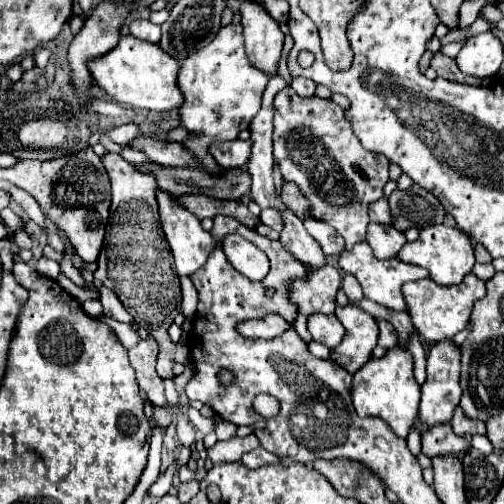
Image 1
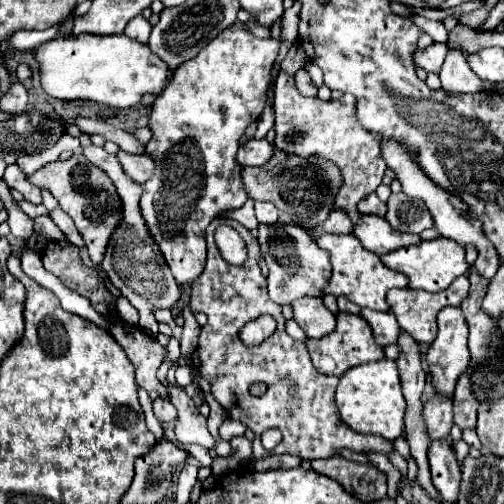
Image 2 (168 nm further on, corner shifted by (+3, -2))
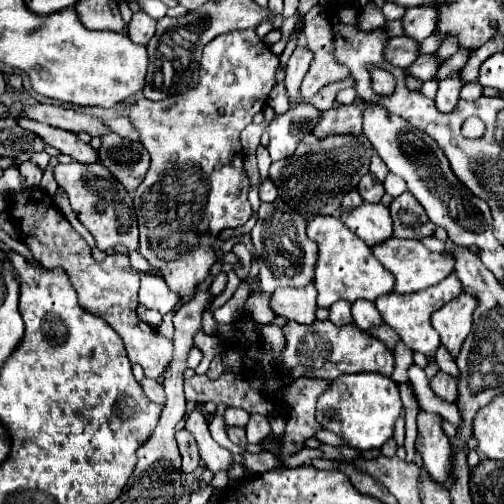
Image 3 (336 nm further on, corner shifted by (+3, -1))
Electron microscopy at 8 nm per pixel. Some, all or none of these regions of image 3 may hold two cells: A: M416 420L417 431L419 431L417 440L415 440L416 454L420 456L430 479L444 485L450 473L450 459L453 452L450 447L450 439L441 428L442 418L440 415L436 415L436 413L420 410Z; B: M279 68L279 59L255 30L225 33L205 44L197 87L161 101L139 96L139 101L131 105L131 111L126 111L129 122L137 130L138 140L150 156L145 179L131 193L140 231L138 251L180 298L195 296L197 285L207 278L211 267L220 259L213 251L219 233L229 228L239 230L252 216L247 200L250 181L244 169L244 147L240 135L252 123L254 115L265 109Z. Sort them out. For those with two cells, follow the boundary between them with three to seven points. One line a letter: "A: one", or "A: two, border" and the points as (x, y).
A: one
B: one

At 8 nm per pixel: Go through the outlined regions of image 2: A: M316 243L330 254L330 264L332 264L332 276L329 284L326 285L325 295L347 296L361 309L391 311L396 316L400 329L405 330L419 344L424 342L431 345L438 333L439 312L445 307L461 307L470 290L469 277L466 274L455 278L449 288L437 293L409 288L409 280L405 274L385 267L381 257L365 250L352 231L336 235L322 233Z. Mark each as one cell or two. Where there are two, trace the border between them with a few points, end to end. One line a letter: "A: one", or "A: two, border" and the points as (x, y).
A: two, border (407, 287), (392, 288), (386, 293), (385, 299), (390, 310)

